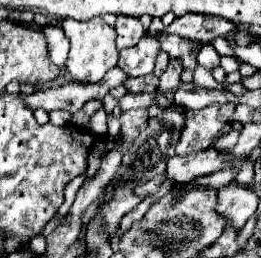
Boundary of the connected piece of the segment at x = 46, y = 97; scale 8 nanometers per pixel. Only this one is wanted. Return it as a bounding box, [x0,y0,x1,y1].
[21,67,127,113]

